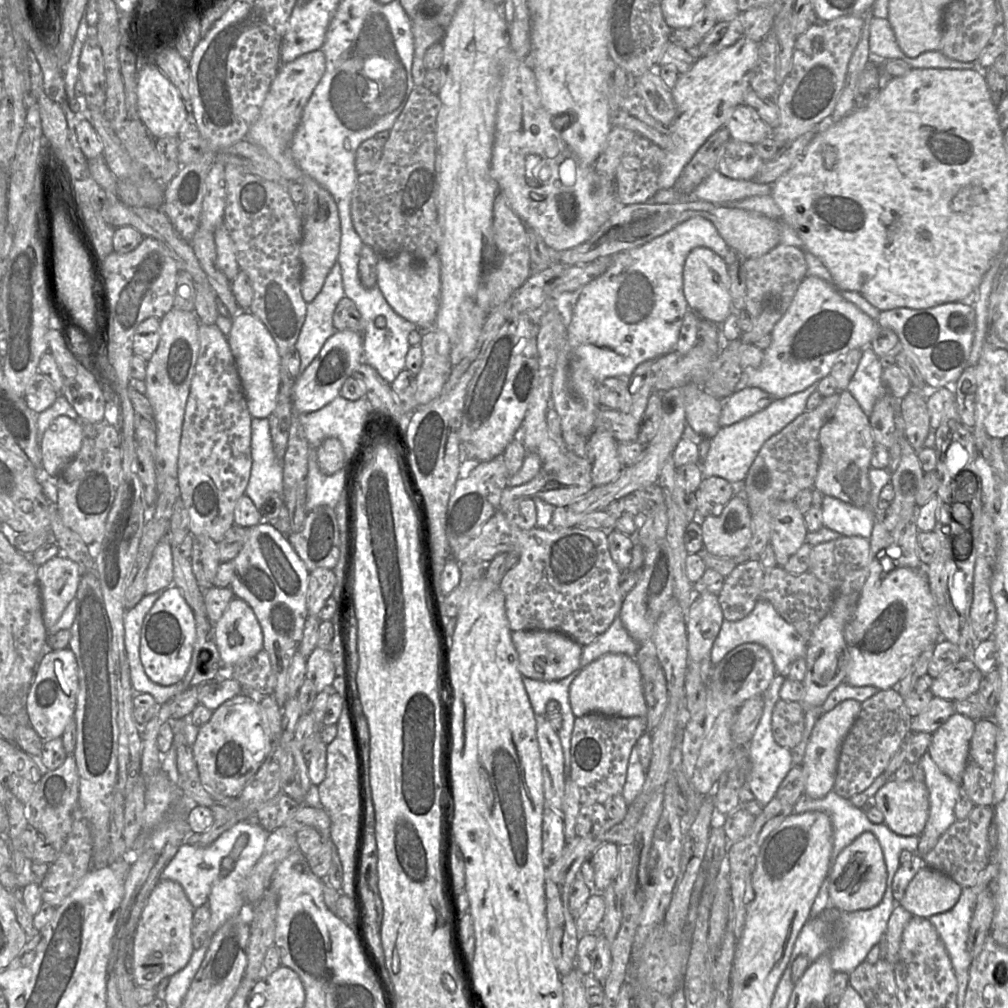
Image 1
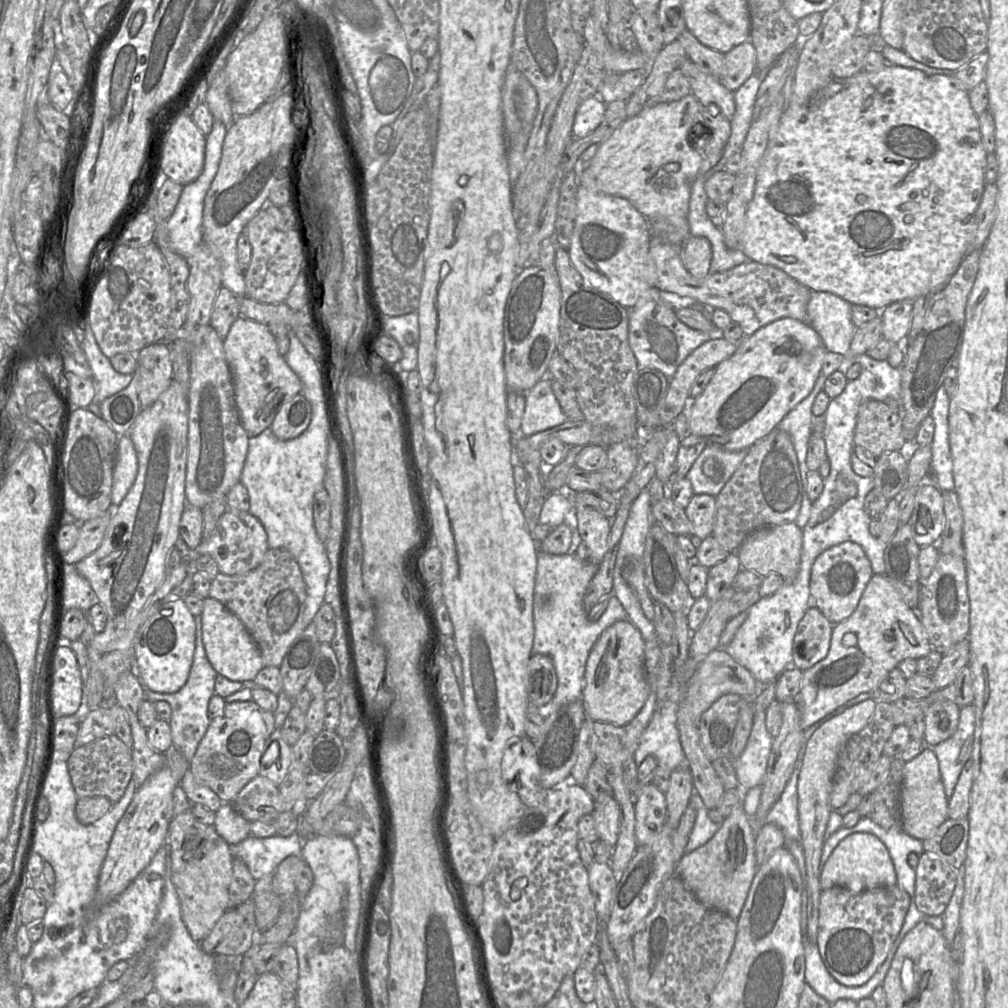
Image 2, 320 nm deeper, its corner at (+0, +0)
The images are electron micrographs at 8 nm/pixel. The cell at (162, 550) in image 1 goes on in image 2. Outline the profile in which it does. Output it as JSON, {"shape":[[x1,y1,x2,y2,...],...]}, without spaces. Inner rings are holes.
{"shape":[[173,379,168,389,151,406,140,411,128,435,134,444,138,459,134,484,121,503,114,507,100,546,94,553,75,564,77,572,89,581,107,614,104,630,96,633,90,641,90,646,101,654,132,649,141,627,141,611,165,579,168,573,169,552,180,537,180,519,187,506,185,483,188,456,188,397,183,385]]}

